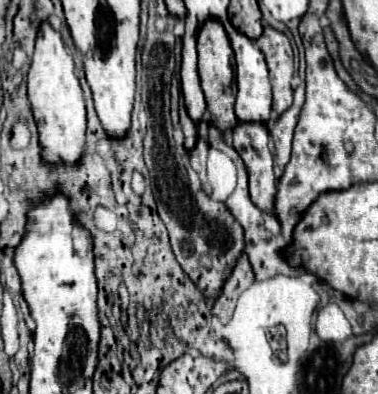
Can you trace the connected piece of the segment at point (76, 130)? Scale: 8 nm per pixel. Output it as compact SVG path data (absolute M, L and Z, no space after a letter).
M43 22L35 42L35 54L27 74L27 96L39 130L41 158L47 164L77 164L85 150L85 100L75 76L75 62L65 50L61 34Z

